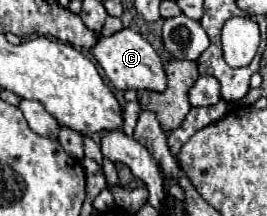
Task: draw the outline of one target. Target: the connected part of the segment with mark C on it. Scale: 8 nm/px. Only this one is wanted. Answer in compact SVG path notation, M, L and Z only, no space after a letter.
M125 27L113 35L97 35L97 43L91 47L91 55L99 61L105 75L117 89L151 89L163 91L167 87L167 77L163 71L161 57L151 47L151 43L137 31Z

